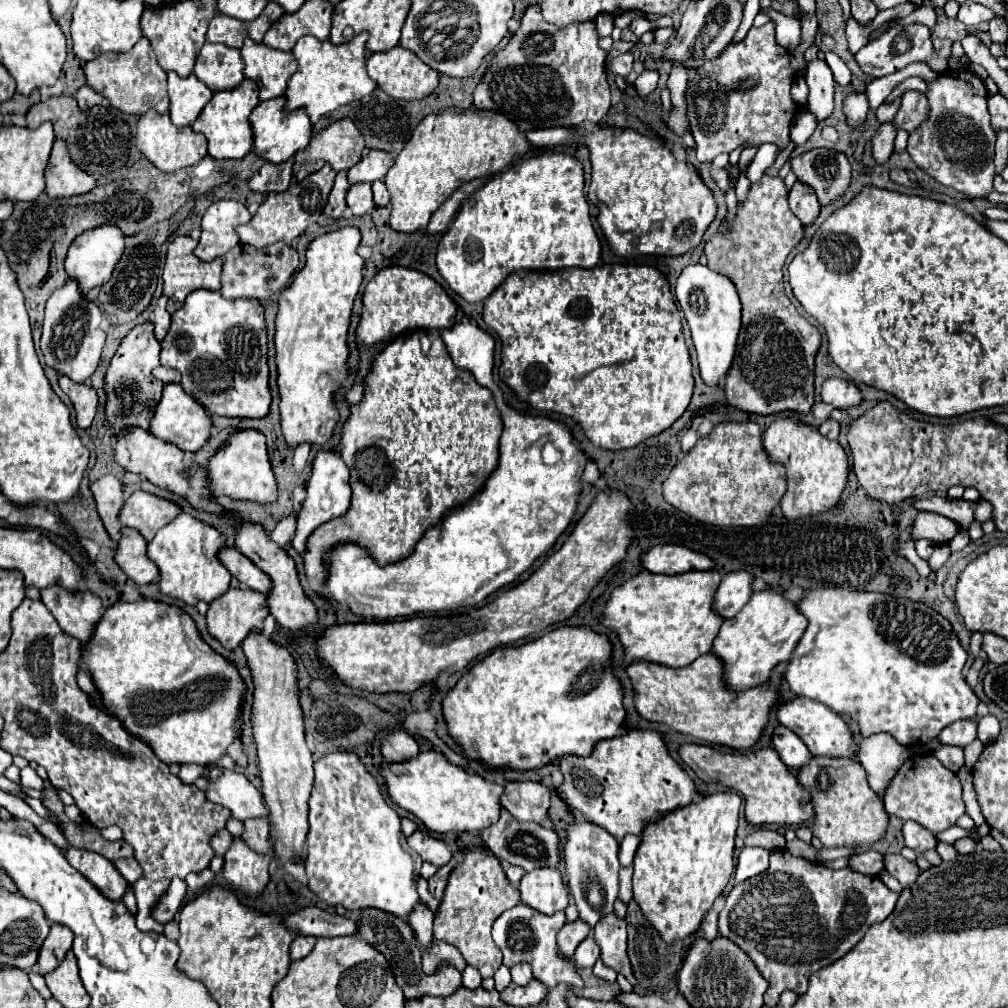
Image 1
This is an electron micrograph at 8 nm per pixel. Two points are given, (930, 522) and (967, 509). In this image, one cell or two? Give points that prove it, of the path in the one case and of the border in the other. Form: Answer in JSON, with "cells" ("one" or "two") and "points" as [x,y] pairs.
{"cells":"two","points":[[920,512],[930,512],[937,513],[938,515],[943,515],[945,518],[948,518],[950,519],[950,521],[956,523],[956,525],[961,530]]}

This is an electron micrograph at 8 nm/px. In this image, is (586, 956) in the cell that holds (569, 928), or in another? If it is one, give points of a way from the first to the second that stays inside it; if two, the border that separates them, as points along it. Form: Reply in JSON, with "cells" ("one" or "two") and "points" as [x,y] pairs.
{"cells":"two","points":[[572,959],[576,947],[578,947],[578,945],[586,937],[588,937],[588,935],[592,934]]}

